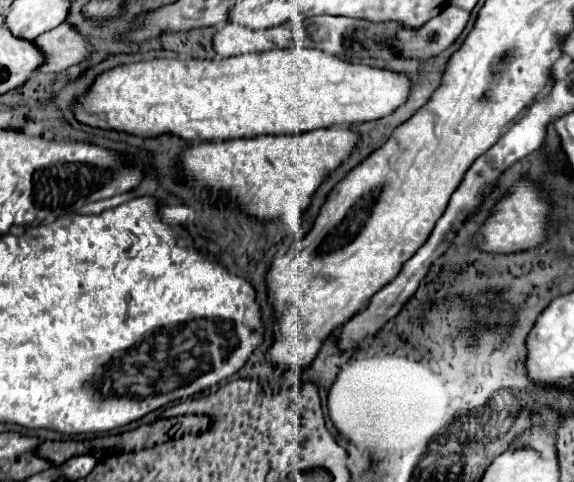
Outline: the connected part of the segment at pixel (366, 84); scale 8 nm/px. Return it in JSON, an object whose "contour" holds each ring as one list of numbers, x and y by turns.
{"contour":[[286,48,260,54,232,56,222,62,210,60,172,60,158,58,116,66,96,78,92,88,76,106,76,118,88,126,122,130,138,136,158,136,164,132,184,140,234,140,254,138,262,134,300,134,318,128,348,126,368,122,394,112,406,102,410,80,390,70,378,70,362,64,352,64,320,50]]}

